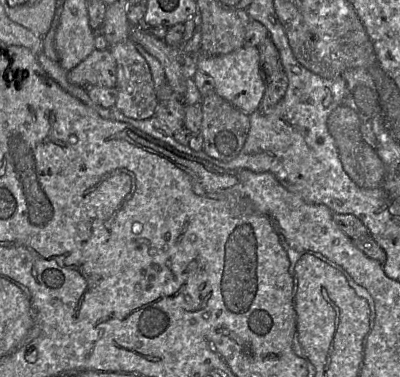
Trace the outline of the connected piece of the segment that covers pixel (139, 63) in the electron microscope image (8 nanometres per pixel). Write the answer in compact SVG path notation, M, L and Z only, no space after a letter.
M128 38L109 48L117 64L115 107L126 117L145 120L155 115L158 99L148 63Z

